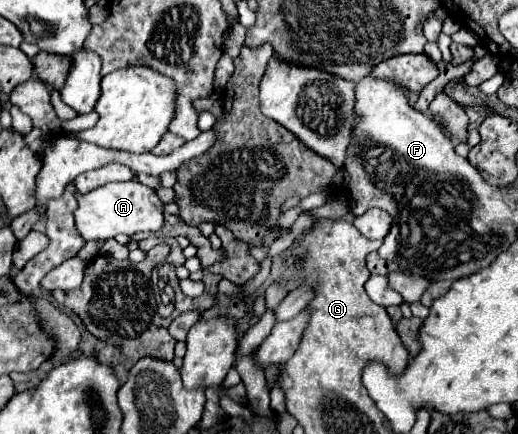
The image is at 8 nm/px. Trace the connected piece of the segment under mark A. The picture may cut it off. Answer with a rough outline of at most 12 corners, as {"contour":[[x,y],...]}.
{"contour":[[137,179],[77,193],[85,241],[155,233],[163,203]]}

